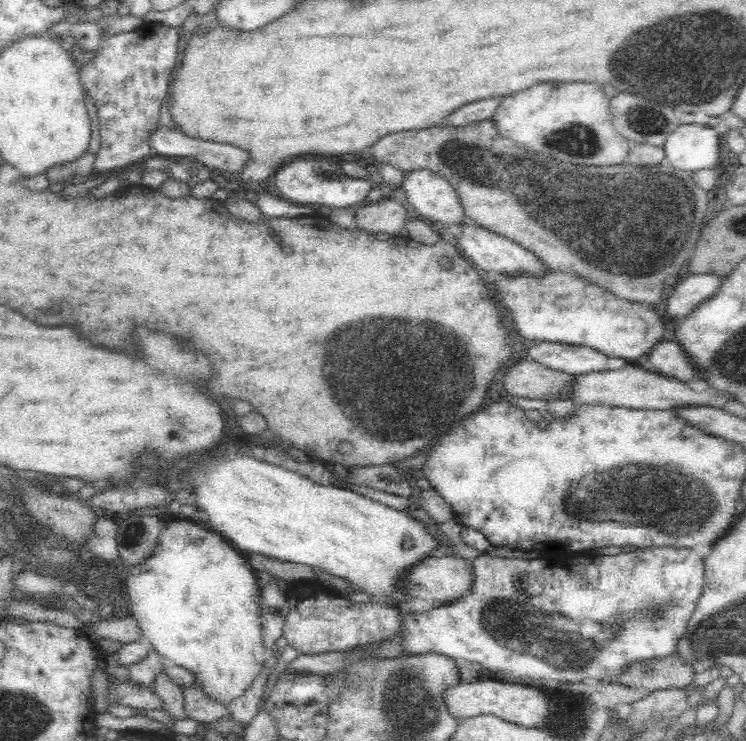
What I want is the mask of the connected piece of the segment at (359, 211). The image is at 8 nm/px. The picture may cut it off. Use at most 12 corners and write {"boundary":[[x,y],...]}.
{"boundary":[[384,197],[351,207],[352,226],[396,235],[406,210]]}

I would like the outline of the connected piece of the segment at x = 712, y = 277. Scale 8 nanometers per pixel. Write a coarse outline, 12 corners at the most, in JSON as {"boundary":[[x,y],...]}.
{"boundary":[[690,273],[670,288],[667,312],[680,320],[718,294],[726,276]]}

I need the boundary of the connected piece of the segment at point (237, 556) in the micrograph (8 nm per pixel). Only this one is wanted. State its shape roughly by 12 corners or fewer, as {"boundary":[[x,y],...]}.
{"boundary":[[205,519],[127,567],[156,652],[228,703],[267,657],[260,586]]}

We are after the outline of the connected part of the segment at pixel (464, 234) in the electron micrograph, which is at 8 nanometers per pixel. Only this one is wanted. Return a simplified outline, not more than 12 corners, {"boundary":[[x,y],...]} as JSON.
{"boundary":[[470,222],[458,247],[493,277],[557,273],[535,252]]}

